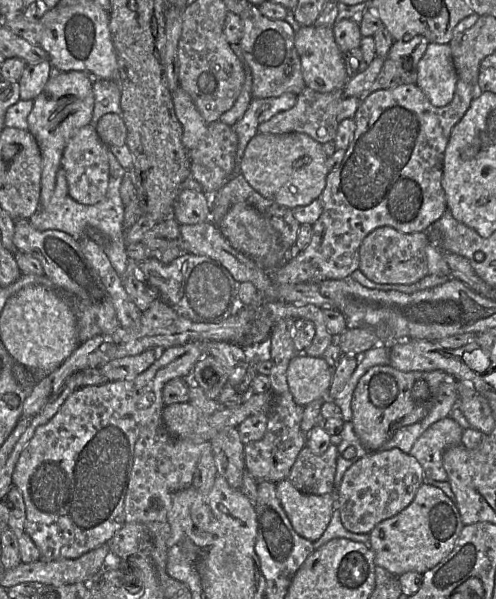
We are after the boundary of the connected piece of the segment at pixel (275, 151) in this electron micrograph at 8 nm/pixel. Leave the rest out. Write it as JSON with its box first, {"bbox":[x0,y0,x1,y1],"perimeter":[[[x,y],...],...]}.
{"bbox":[239,133,329,209],"perimeter":[[[304,133],[260,134],[249,142],[239,163],[239,172],[265,198],[293,209],[319,199],[329,173],[323,145]]]}

